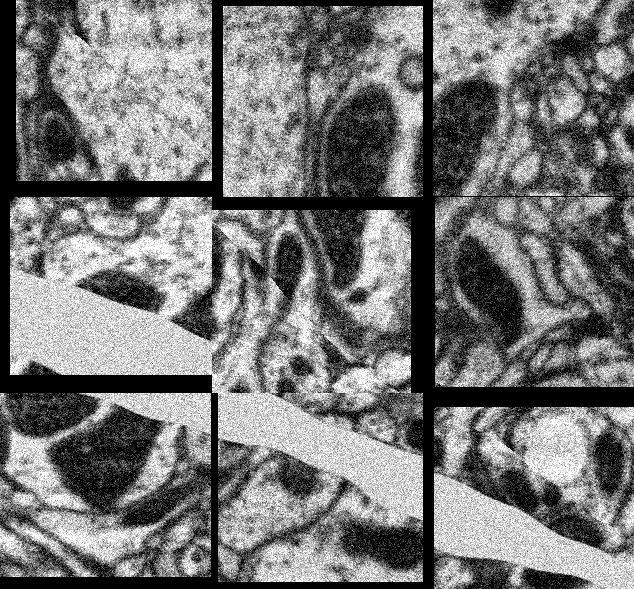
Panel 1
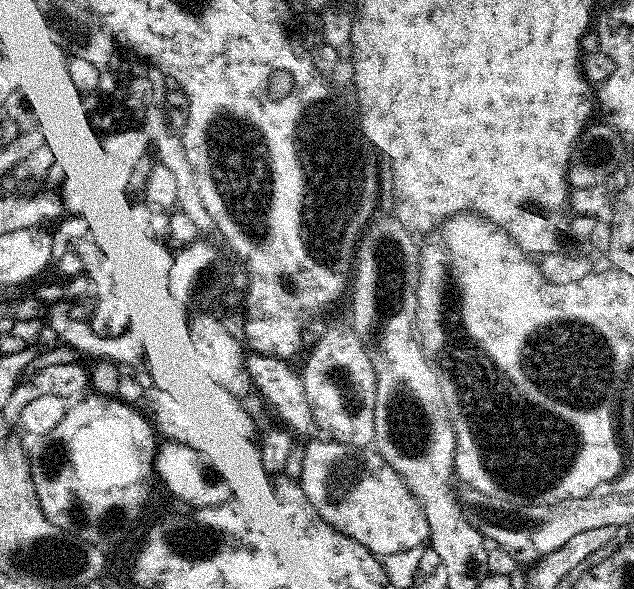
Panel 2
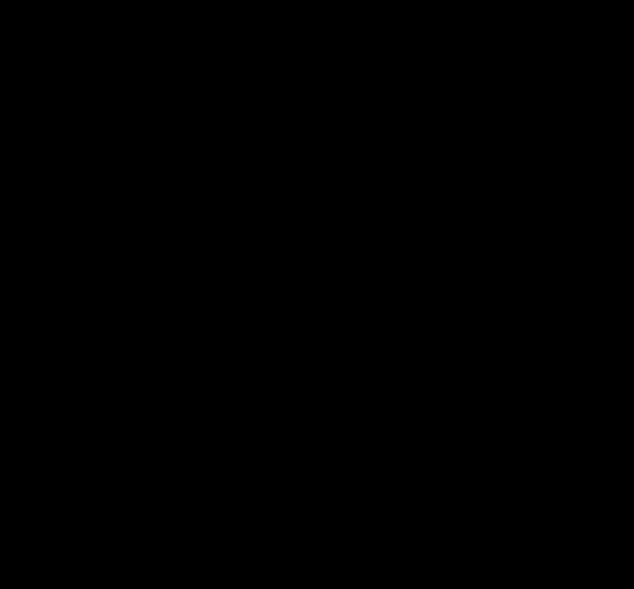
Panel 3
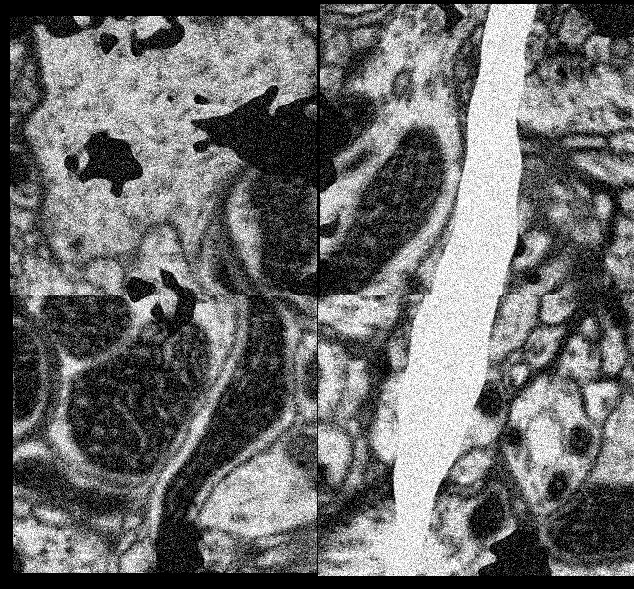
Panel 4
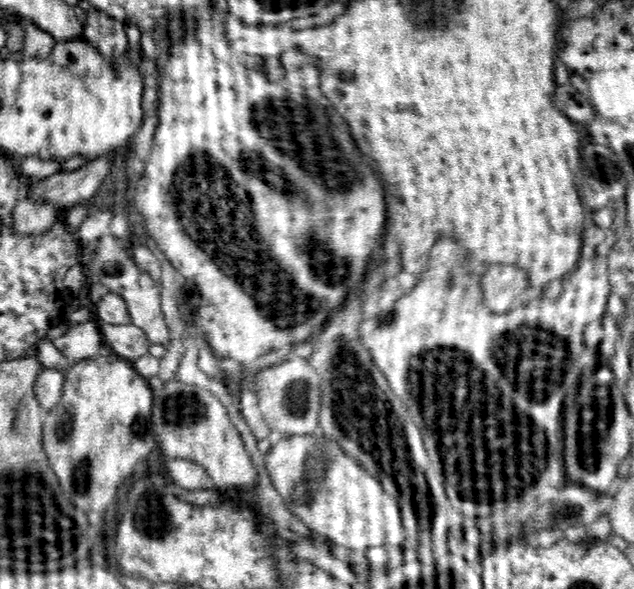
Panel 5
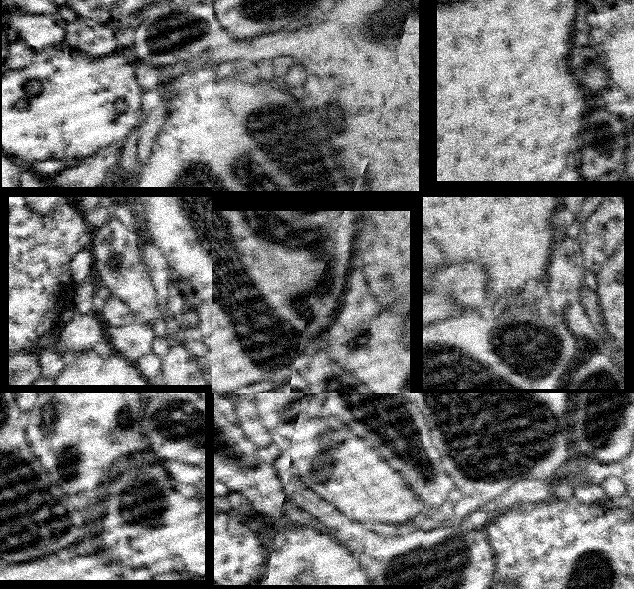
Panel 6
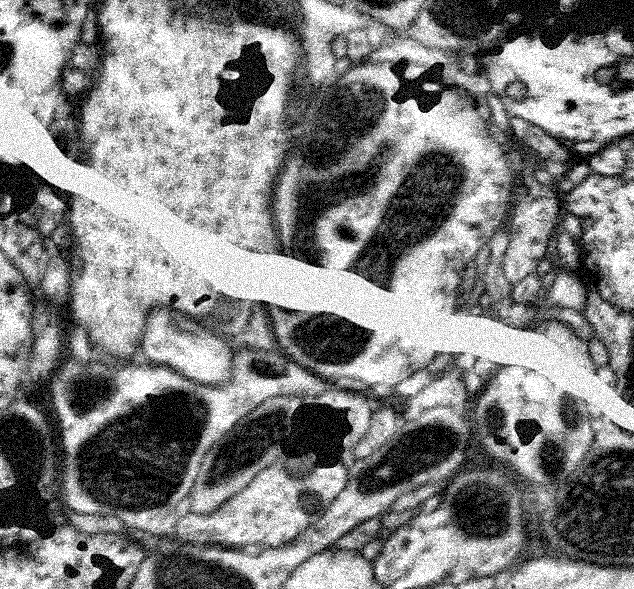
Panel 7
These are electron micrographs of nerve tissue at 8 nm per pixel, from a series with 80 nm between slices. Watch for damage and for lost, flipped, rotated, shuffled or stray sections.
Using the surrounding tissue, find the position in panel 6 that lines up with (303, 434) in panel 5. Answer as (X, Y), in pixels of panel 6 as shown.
(314, 417)

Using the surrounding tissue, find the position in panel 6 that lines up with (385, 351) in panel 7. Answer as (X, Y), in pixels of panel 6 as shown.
(224, 361)

